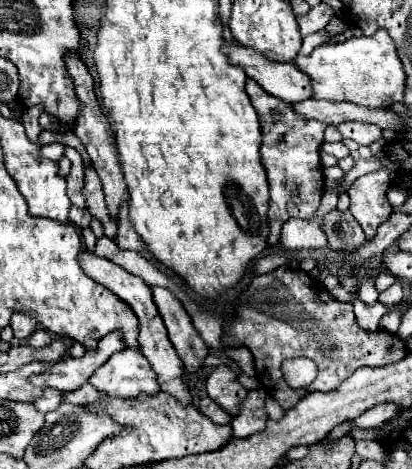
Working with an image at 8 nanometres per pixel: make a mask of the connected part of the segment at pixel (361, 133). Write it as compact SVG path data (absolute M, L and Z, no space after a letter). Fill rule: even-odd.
M340 123L338 131L348 137L354 139L360 145L372 145L374 141L382 141L382 129L372 125L372 123Z

